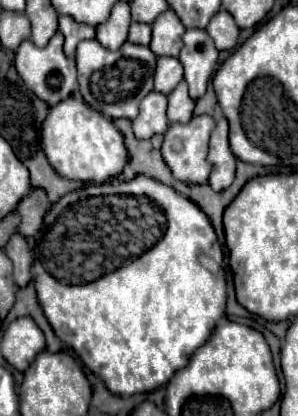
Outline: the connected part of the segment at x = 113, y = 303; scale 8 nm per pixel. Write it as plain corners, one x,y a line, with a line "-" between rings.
138,175
132,181
106,181
102,185
84,185
82,189
66,194
58,202
64,209
70,203
76,203
85,197
97,197
108,195
132,195
145,196
155,202
160,208
164,207
164,213
168,220
168,229
152,249
148,249
142,257
136,261
120,267
116,273
108,273
100,277
100,281
92,281
88,285
62,285
56,281
38,261
34,261
34,283
36,293
44,315
48,323
52,325
54,333
60,341
64,341
68,347
72,347
82,363
104,381
110,393
130,397
136,393
148,393
154,391
160,385
166,385
172,375
188,365
192,353
208,341
212,335
212,329
216,327
218,319
224,315
226,307
226,281
224,281
224,269
222,269
222,246
216,239
216,233
206,217
206,213
192,203
190,199
184,199
178,195
172,187
158,183
150,177

